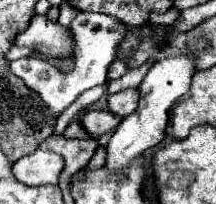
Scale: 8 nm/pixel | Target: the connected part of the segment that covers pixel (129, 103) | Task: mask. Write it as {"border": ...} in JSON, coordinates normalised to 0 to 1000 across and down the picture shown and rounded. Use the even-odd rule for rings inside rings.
{"border":[[[593,431],[593,441],[565,441],[546,461],[500,471],[500,520],[509,520],[509,539],[528,559],[583,578],[583,569],[602,569],[620,549],[639,490],[648,490],[648,451],[630,431]]]}

